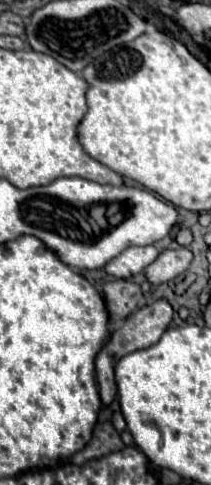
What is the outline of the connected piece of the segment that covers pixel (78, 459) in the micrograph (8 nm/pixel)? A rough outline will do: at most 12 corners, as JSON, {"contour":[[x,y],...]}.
{"contour":[[112,423],[94,427],[90,443],[72,457],[84,465],[124,449]]}

